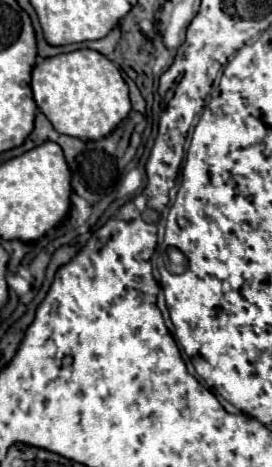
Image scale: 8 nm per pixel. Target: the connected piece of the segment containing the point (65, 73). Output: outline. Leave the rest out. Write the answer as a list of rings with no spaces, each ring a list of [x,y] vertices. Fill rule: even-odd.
[[[77,49],[35,65],[31,87],[37,107],[51,125],[59,133],[79,139],[101,139],[109,135],[131,111],[129,89],[119,69],[113,61],[93,49]]]

